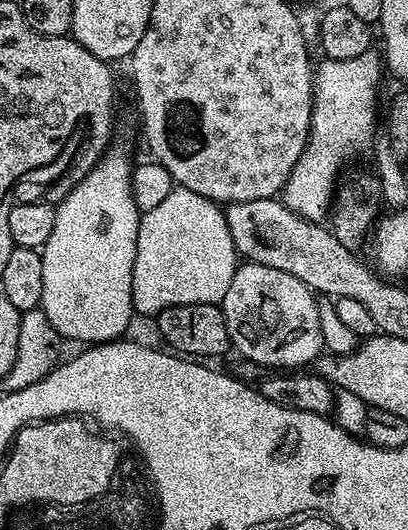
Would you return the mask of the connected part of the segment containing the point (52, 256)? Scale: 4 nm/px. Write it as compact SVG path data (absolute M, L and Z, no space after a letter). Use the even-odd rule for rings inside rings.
M107 150L103 152L99 160L95 164L89 165L86 177L56 204L56 226L52 226L52 238L48 238L48 242L40 250L42 253L42 261L44 262L44 294L42 295L41 309L48 316L48 321L52 322L52 326L56 328L59 335L67 341L79 340L79 345L89 346L91 344L106 344L110 340L116 340L127 335L126 327L130 324L130 319L135 319L136 313L133 306L132 296L132 276L133 263L136 260L136 244L138 227L141 224L141 215L134 201L132 194L132 178L130 177L130 169L132 160L129 160L122 152L114 152L115 150Z

